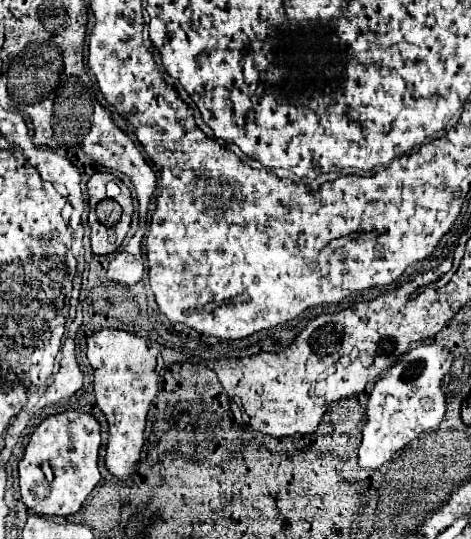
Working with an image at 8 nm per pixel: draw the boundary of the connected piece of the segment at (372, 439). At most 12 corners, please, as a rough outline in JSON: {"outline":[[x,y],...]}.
{"outline":[[404,353],[374,385],[358,465],[378,469],[440,425],[452,357]]}

